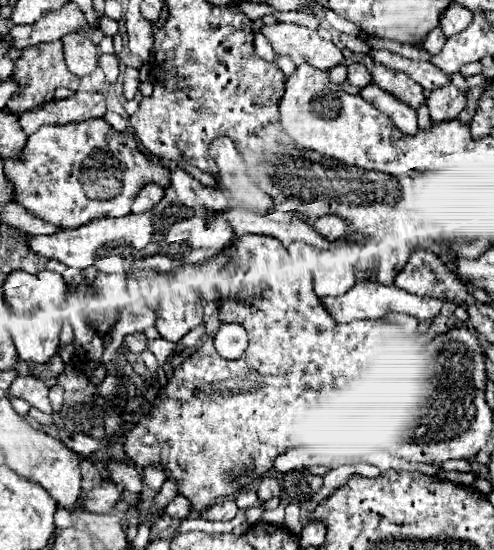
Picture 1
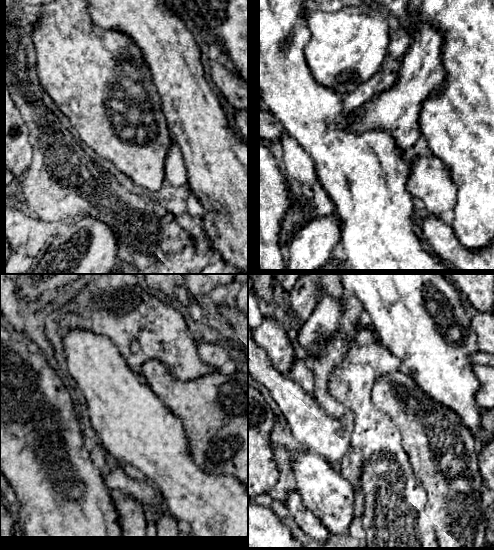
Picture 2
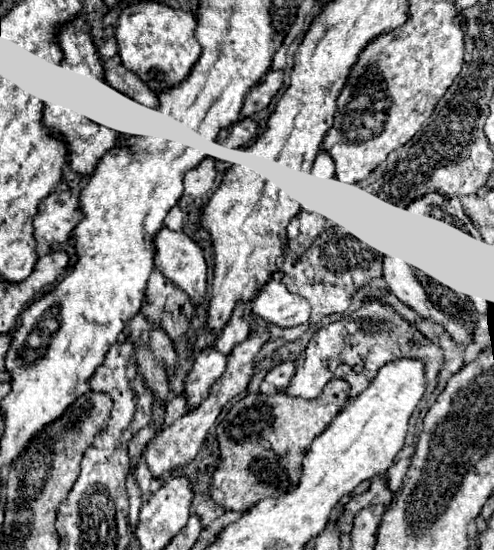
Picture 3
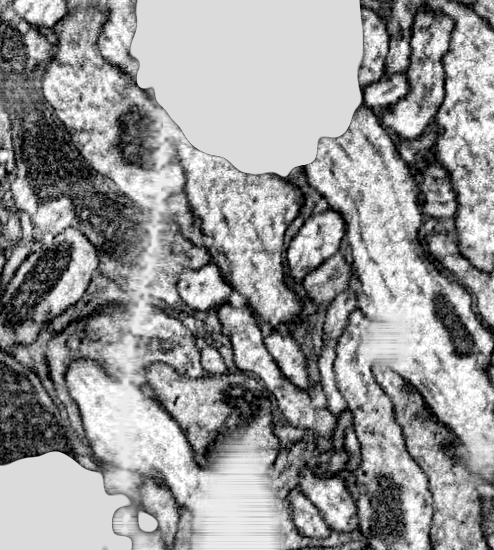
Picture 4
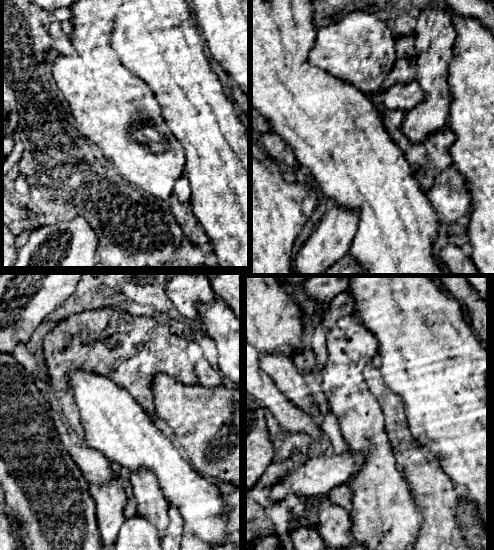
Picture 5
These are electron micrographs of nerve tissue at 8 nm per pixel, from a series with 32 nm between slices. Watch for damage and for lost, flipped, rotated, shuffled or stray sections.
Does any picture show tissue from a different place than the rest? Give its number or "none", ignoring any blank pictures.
1

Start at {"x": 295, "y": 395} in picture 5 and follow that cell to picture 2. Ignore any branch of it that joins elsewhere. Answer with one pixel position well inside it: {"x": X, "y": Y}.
{"x": 270, "y": 336}

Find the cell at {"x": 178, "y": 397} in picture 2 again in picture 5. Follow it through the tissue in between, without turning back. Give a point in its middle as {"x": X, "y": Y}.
{"x": 224, "y": 430}

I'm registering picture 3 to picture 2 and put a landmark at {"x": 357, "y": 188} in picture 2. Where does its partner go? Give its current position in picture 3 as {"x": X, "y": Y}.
{"x": 139, "y": 208}

